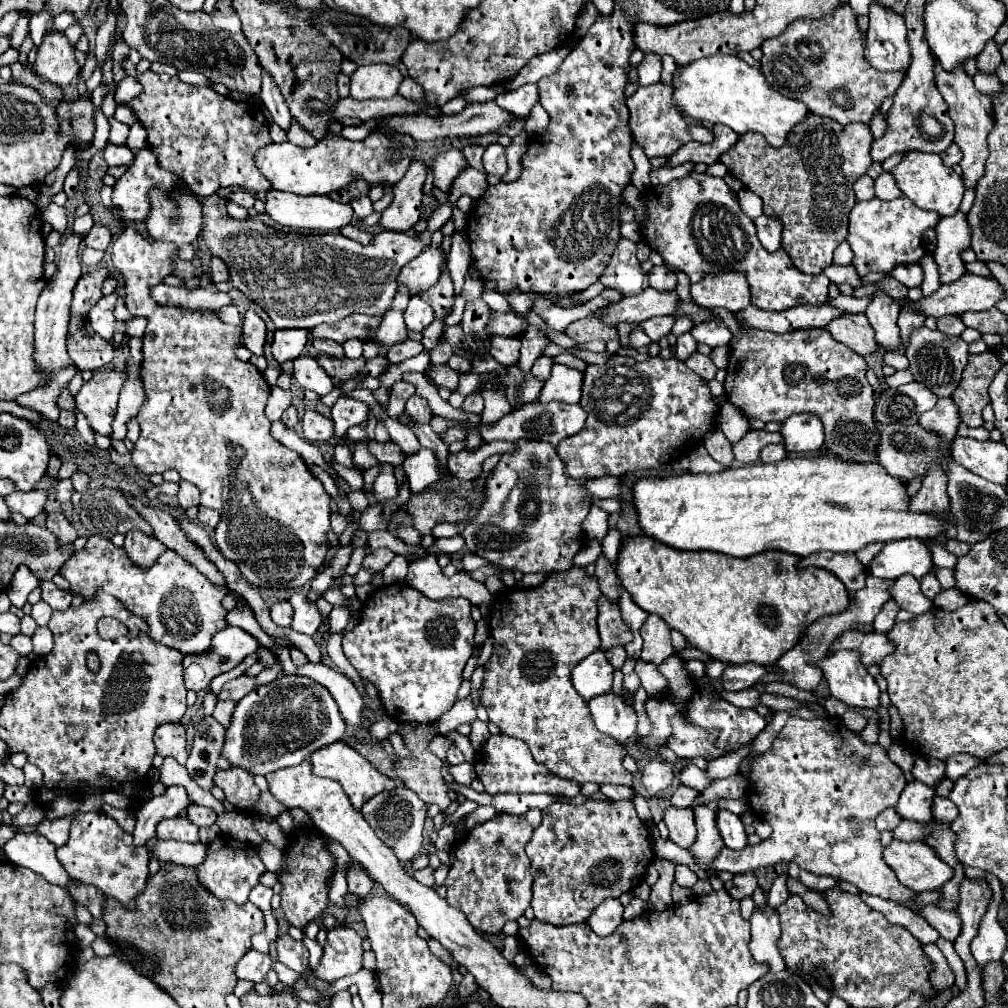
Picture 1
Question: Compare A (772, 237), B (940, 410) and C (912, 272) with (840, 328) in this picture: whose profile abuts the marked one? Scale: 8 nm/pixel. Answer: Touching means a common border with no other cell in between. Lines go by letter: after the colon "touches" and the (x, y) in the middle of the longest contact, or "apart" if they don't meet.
A: apart
B: apart
C: apart

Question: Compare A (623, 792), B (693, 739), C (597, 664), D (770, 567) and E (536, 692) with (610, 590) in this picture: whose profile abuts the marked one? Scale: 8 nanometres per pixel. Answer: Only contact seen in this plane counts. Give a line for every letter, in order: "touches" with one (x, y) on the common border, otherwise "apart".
A: apart
B: apart
C: apart
D: touches (617, 577)
E: touches (598, 585)

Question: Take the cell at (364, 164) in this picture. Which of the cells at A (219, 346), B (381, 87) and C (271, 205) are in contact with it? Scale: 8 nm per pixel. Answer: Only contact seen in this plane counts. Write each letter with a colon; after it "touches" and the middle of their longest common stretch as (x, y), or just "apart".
A: apart
B: apart
C: touches (298, 194)

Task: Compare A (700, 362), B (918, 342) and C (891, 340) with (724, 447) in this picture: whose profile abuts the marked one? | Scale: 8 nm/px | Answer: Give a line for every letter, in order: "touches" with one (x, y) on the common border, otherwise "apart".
A: apart
B: apart
C: apart

